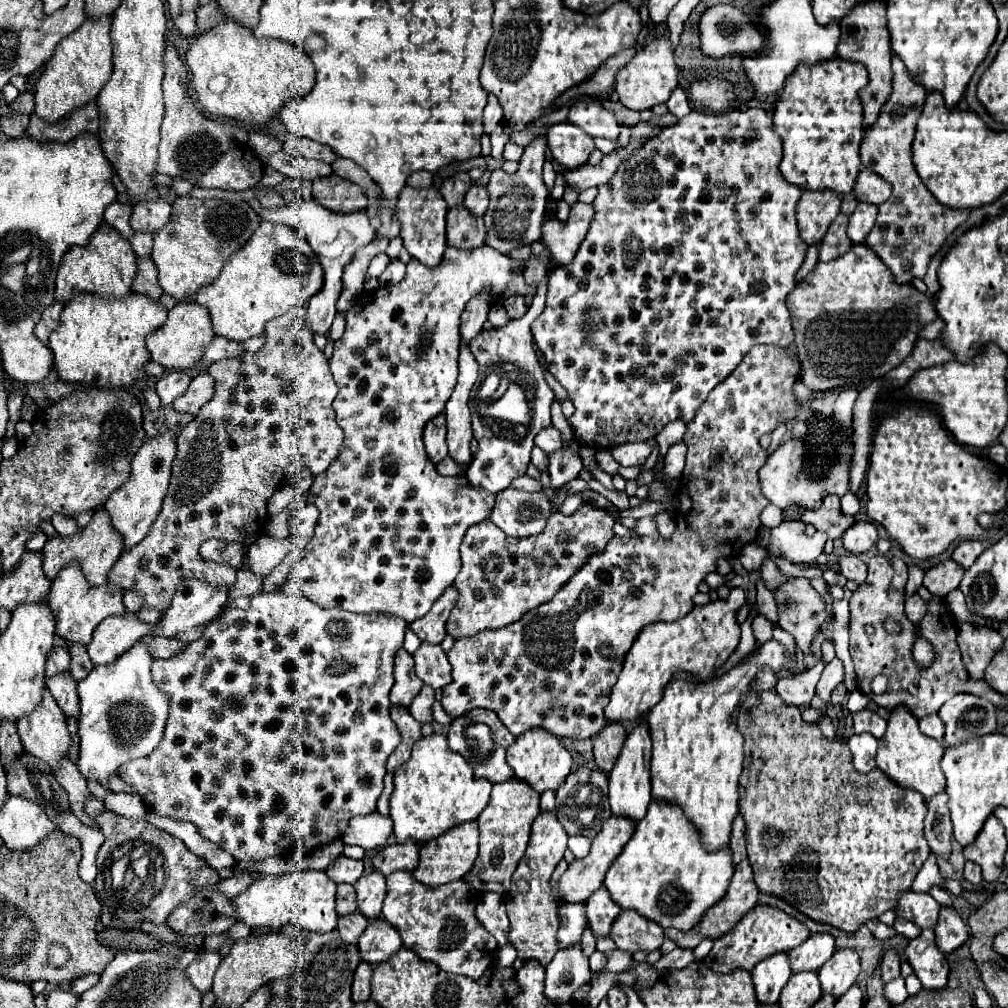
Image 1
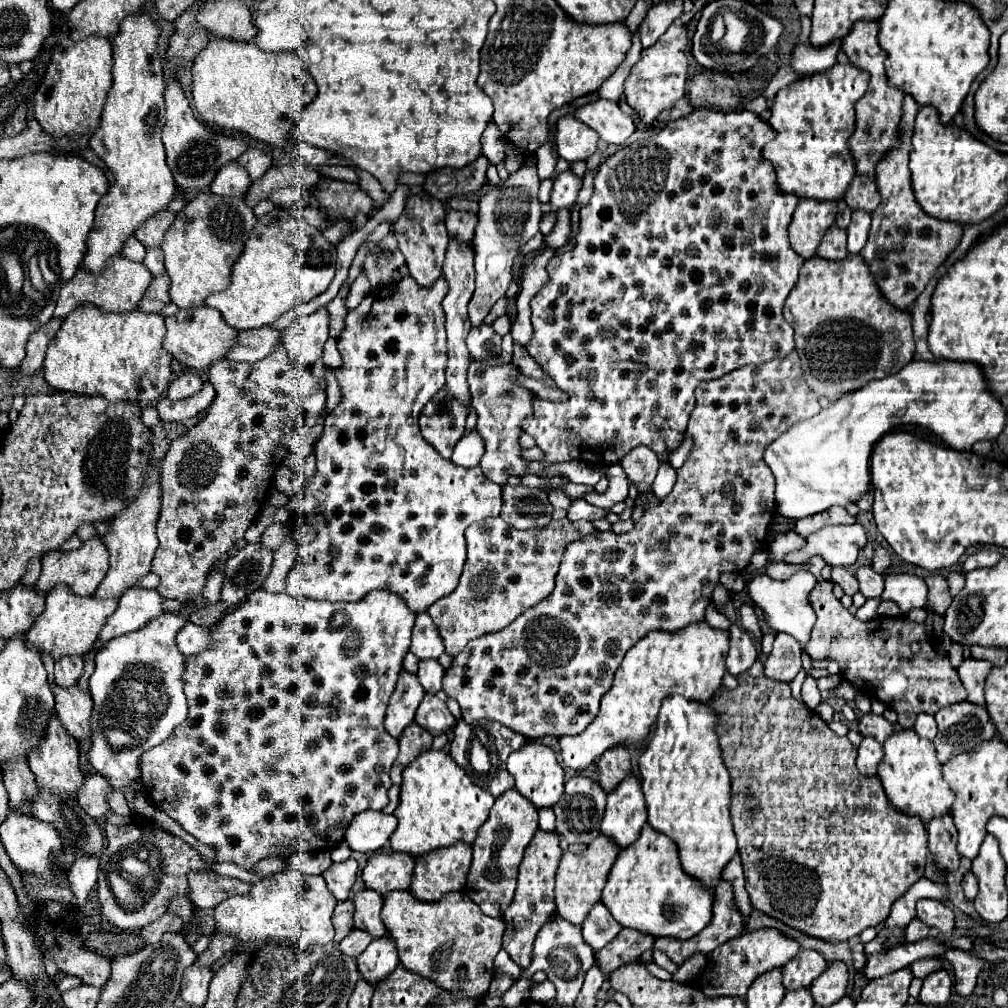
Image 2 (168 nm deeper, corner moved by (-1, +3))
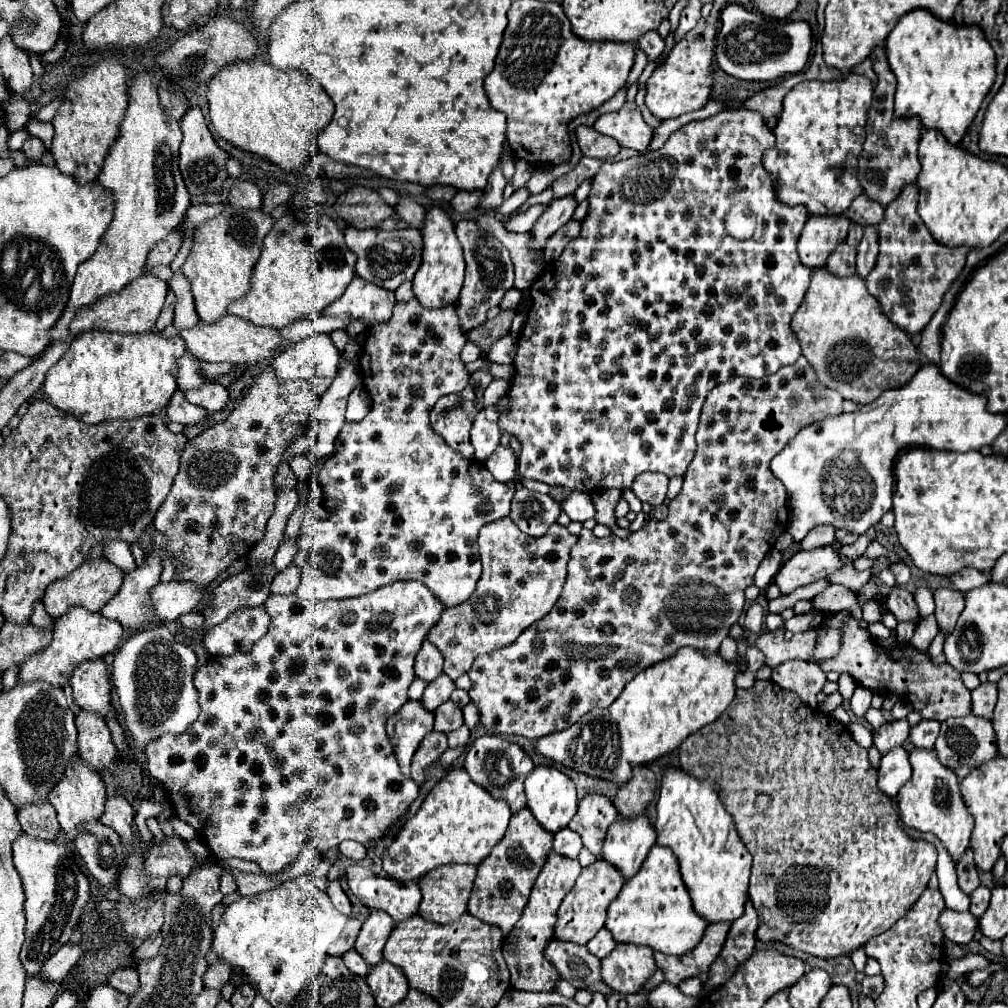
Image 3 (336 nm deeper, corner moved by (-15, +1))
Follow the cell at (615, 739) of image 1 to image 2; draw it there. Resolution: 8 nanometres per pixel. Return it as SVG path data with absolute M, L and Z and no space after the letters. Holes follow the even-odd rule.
M623 746L611 748L597 760L597 768L599 784L603 786L605 792L611 792L625 776L631 774L631 756Z

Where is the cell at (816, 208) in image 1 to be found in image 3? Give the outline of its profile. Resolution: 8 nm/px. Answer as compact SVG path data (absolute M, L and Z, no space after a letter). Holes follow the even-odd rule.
M809 216L797 242L799 262L811 270L823 268L827 256L847 238L849 220L845 216Z

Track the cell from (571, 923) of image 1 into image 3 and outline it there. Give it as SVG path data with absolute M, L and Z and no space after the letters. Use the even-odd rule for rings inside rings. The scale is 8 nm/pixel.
M551 940L545 956L557 968L561 978L569 980L575 988L585 988L587 984L601 980L601 960L589 954L585 946Z

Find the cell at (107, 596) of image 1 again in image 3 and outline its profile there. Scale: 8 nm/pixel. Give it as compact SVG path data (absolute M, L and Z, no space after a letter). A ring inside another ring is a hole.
M71 608L65 616L55 620L53 640L47 646L47 650L31 656L25 664L19 668L19 682L49 682L53 686L67 686L73 670L85 662L103 658L105 654L113 652L123 636L123 628L119 622L107 620L101 614L93 614L85 608Z

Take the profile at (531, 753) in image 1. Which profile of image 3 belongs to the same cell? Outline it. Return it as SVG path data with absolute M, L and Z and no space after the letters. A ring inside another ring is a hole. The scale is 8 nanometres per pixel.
M537 766L523 782L527 794L527 808L535 816L535 820L551 834L563 830L577 812L577 790L569 776L559 772L553 766Z

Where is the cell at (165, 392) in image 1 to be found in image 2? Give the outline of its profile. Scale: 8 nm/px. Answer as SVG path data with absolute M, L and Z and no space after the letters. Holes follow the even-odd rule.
M183 372L183 374L179 374L179 376L169 384L167 398L169 398L169 400L189 398L189 396L193 396L195 392L201 390L201 384L203 384L203 380L201 380L197 374L193 374L193 372Z

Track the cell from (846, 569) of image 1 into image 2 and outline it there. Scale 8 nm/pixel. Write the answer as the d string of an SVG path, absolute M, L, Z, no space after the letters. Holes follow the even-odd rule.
M861 564L857 566L857 574L855 574L857 582L859 582L859 590L865 598L877 598L883 592L883 574L875 572L871 568L871 564Z

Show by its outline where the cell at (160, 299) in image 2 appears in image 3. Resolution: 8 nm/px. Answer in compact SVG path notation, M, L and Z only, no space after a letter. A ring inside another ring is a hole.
M169 290L167 294L167 300L165 300L165 306L157 318L157 330L163 330L165 326L169 326L173 322L173 306L175 306L175 294Z

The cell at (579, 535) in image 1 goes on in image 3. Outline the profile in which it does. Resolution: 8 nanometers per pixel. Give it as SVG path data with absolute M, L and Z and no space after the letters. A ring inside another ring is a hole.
M499 518L479 530L483 574L477 588L467 602L447 608L439 624L427 634L429 642L441 650L445 660L443 672L451 680L469 672L477 656L513 644L527 626L553 608L563 590L569 550L575 542L577 536L561 524L553 524L541 538L523 534L511 518Z

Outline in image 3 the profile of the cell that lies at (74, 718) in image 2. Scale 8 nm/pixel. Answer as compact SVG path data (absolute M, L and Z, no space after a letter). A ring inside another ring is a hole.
M81 712L75 720L79 730L79 756L97 772L109 768L117 760L117 748L111 742L111 732L101 716Z

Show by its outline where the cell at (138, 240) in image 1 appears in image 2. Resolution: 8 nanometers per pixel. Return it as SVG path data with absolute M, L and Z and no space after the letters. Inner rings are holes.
M147 248L143 264L151 270L151 274L159 276L165 270L165 266L163 266L163 252L159 248Z

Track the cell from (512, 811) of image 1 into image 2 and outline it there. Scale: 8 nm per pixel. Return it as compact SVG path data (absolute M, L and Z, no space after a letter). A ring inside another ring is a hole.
M517 788L503 792L495 800L489 818L479 828L477 840L473 842L473 862L465 884L467 896L473 902L477 902L487 916L501 918L503 912L509 908L515 892L517 868L535 830L537 830L537 808L533 808L533 804L529 804L529 800L525 800L525 796L517 792Z

